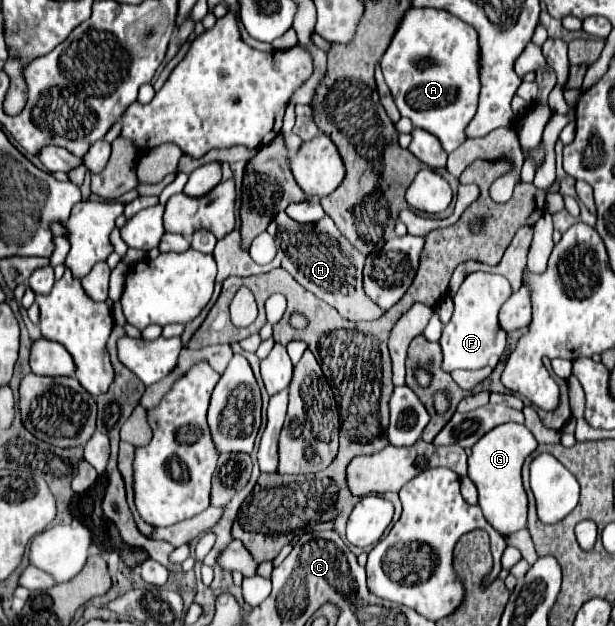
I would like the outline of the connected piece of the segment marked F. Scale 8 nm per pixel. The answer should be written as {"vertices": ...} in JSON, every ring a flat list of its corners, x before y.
{"vertices":[[474,272,470,274,460,290,452,296,454,314,442,330,442,370,478,370,484,366,496,366,506,350,506,332,498,326,498,310,510,298,512,290,504,276]]}

